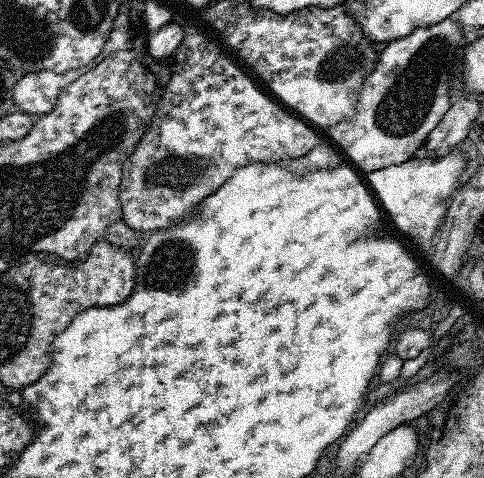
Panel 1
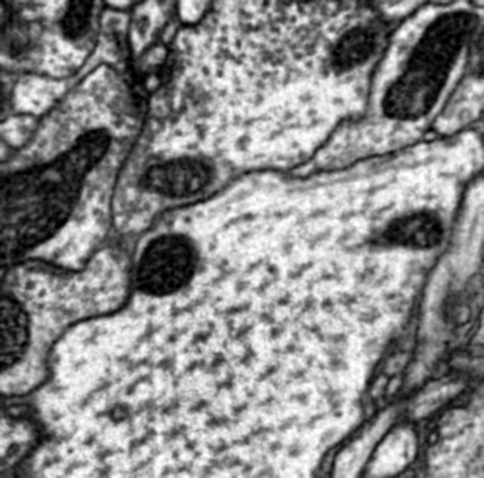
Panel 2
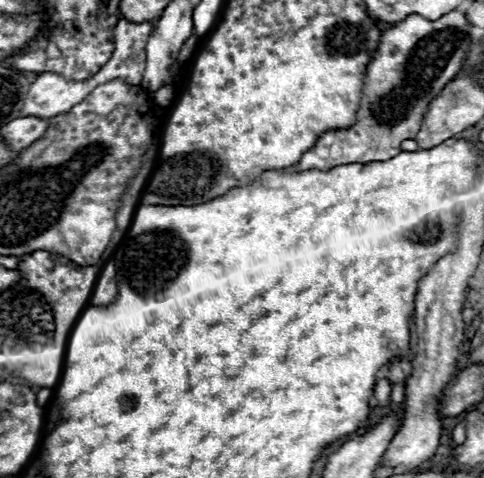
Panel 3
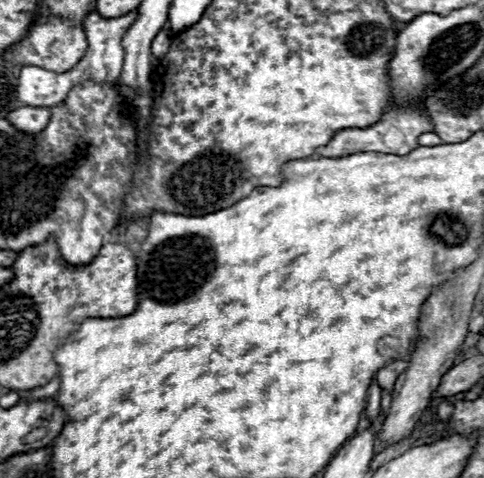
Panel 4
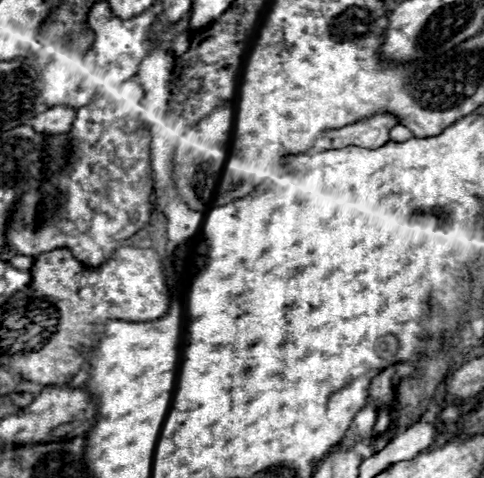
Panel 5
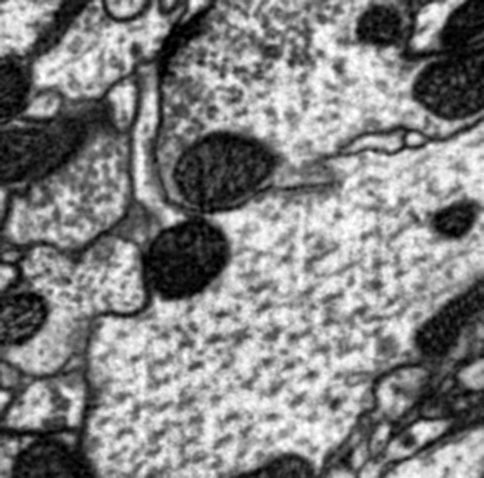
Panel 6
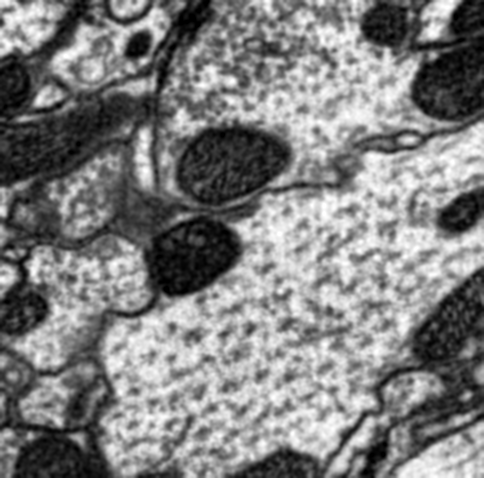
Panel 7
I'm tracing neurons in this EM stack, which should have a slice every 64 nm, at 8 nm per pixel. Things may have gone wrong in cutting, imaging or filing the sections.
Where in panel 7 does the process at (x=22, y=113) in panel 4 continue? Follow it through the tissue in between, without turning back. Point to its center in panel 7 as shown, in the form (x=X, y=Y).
(x=52, y=95)

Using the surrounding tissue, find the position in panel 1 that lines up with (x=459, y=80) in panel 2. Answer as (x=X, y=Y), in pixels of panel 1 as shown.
(x=451, y=97)

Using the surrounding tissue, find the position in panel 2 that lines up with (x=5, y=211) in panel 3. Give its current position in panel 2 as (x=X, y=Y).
(x=10, y=212)

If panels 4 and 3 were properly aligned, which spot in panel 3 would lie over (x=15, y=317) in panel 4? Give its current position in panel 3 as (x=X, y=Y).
(x=36, y=312)

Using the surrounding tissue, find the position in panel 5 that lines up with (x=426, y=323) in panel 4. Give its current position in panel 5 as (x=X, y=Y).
(x=425, y=321)

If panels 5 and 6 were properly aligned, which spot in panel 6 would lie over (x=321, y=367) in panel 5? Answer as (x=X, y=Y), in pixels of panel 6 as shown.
(x=324, y=367)

